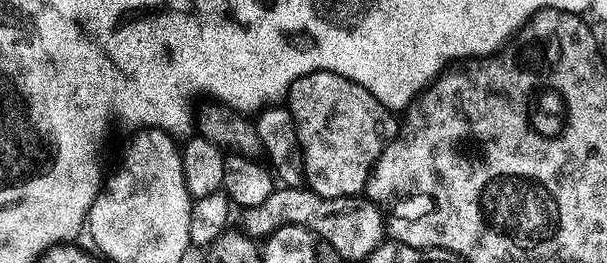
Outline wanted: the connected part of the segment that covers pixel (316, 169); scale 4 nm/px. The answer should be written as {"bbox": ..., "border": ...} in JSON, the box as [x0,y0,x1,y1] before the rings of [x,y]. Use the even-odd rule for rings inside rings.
{"bbox":[284,71,398,199],"border":[[[327,71],[292,81],[284,99],[296,125],[305,186],[325,199],[361,196],[380,153],[398,133],[395,112],[380,105],[364,85]]]}

